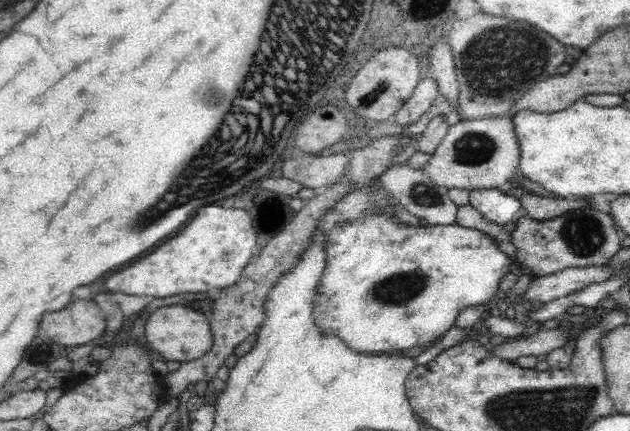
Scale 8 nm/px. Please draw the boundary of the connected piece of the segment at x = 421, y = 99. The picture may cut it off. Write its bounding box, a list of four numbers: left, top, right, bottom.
[390,73,439,125]

